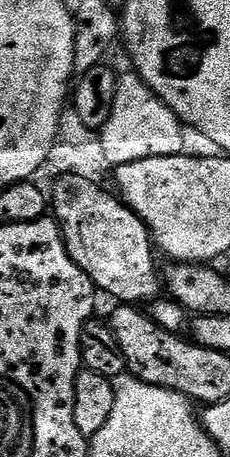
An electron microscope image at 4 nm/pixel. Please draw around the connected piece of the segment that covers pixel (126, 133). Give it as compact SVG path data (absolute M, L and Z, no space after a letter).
M124 73L116 80L114 109L110 109L110 117L99 132L99 137L102 149L106 149L109 164L119 165L142 161L146 157L185 154L183 130L185 128L180 118L144 84L139 75Z

